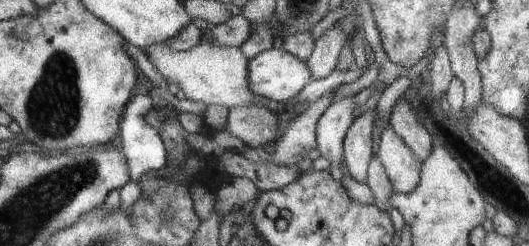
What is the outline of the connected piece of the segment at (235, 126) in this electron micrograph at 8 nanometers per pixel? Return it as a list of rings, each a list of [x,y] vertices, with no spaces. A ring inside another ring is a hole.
[[[238,105],[238,107],[231,108],[229,110],[229,119],[226,123],[226,127],[222,129],[222,133],[226,132],[236,137],[248,145],[250,148],[264,149],[269,143],[276,143],[278,137],[278,117],[277,113],[267,109],[266,107],[257,107],[252,105]]]

